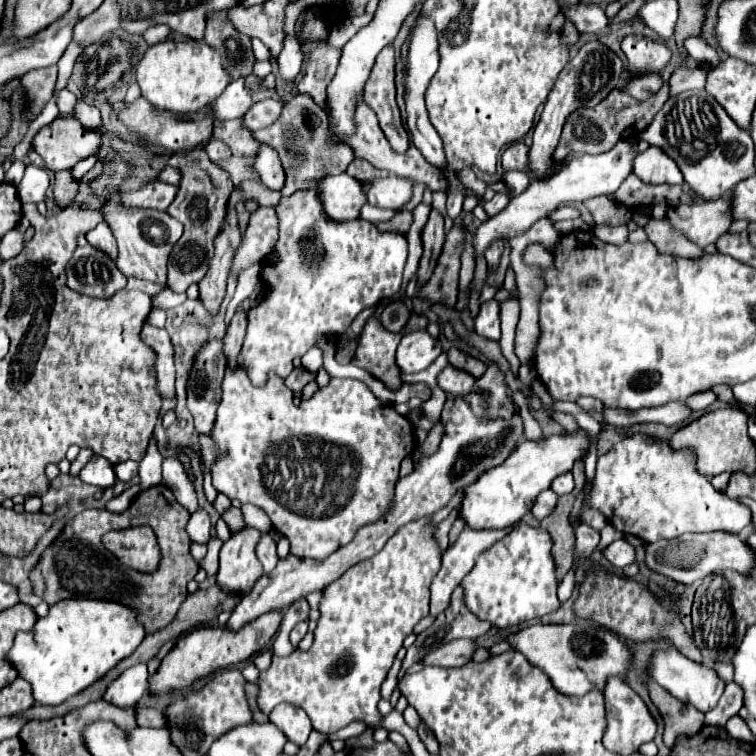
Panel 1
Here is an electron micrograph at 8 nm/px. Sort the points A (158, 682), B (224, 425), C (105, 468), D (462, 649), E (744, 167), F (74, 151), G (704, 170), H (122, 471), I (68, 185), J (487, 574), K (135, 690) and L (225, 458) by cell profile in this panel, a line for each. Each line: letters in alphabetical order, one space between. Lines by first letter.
A
B L
C
D
E G
F
H
I
J
K

